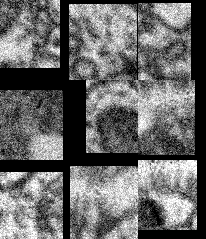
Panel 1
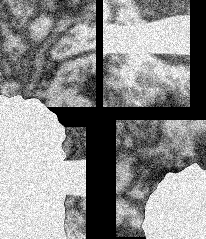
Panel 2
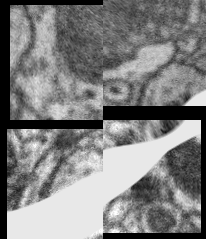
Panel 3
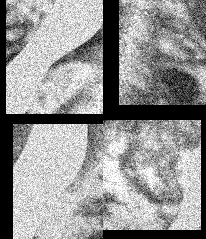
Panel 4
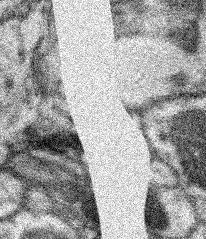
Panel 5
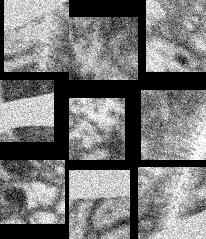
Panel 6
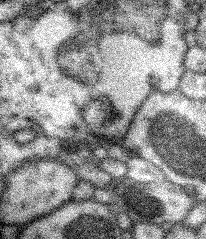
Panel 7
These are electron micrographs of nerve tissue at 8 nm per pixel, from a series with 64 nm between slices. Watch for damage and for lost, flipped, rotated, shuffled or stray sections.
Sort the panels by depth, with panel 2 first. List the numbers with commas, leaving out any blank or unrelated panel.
2, 3, 6, 1, 4, 7, 5

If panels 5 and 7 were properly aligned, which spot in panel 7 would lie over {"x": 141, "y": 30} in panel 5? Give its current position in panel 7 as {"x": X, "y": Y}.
{"x": 116, "y": 29}

